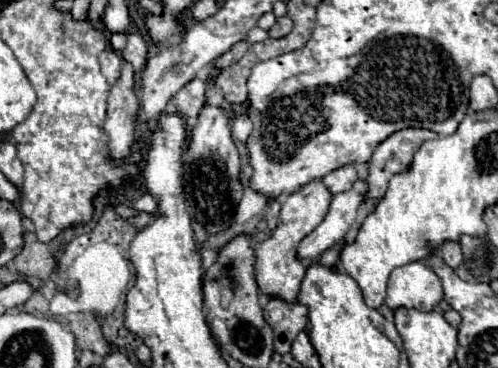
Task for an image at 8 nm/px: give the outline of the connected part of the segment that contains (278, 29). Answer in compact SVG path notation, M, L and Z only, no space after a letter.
M282 16L276 20L276 24L268 30L270 38L284 38L292 30L292 20L288 16Z

